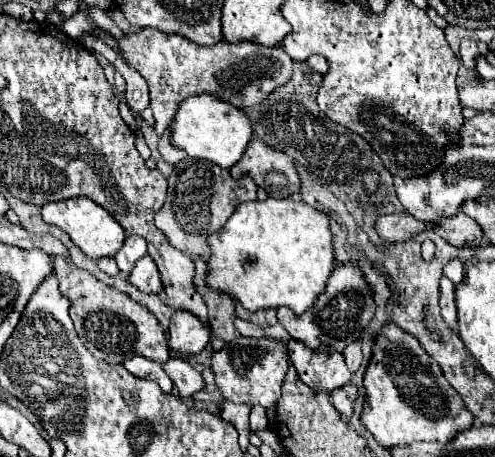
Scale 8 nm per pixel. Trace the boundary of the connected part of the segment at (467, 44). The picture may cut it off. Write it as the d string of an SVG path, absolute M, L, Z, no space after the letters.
M464 38L464 40L460 42L460 60L462 60L462 64L474 70L474 68L476 68L476 56L478 56L476 40Z

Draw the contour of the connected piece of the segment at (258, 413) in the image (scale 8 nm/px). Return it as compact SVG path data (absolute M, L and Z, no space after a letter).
M260 406L252 408L252 412L250 412L250 428L252 428L252 432L260 432L260 430L268 428L268 418L264 414L264 408L260 408Z

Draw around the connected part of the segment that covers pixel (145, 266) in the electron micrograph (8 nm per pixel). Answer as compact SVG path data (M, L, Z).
M146 254L142 256L134 268L130 270L130 276L128 276L130 284L134 284L140 292L160 292L162 290L162 284L160 284L160 274L156 272L156 264L154 260Z

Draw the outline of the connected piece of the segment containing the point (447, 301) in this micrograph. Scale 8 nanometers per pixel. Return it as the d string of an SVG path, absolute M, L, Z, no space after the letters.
M446 276L440 278L440 308L448 328L456 330L458 324L456 324L456 304L454 304L454 284Z

